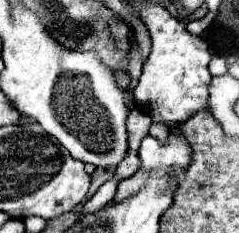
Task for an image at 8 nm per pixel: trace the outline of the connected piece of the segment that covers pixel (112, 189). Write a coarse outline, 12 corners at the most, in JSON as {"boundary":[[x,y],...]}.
{"boundary":[[120,178],[106,180],[84,204],[82,214],[96,212],[114,198]]}

